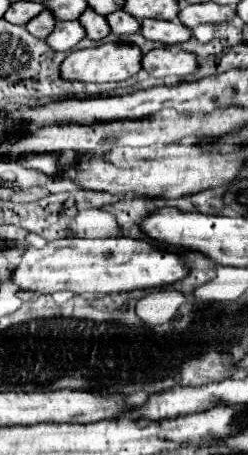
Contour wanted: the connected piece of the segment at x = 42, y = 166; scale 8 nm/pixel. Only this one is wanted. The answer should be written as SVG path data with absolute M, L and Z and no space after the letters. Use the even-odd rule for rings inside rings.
M48 156L48 158L24 158L20 160L20 164L24 168L32 168L38 170L42 174L60 174L60 162L56 162L56 156Z

